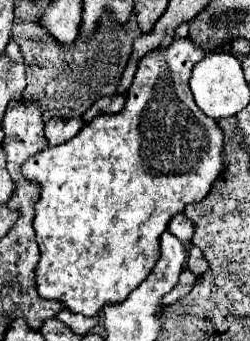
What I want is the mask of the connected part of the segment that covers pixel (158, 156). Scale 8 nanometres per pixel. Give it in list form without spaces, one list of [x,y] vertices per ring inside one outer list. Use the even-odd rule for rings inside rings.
[[[189,35],[187,37],[175,37],[169,47],[161,47],[161,49],[155,49],[153,53],[147,53],[139,61],[139,69],[135,73],[133,85],[127,91],[125,107],[119,113],[115,113],[115,115],[111,115],[111,113],[97,115],[93,121],[85,123],[85,127],[73,139],[69,139],[67,143],[61,143],[61,145],[55,145],[55,147],[47,147],[45,151],[35,153],[33,157],[29,157],[23,163],[25,179],[37,181],[41,185],[41,199],[35,205],[33,229],[37,233],[37,243],[39,243],[39,251],[41,251],[41,261],[37,265],[37,291],[39,291],[39,295],[43,299],[59,299],[59,301],[65,303],[65,307],[69,311],[81,313],[85,317],[97,315],[97,311],[105,303],[125,301],[127,295],[149,275],[149,271],[157,263],[159,237],[165,233],[167,223],[171,221],[171,217],[181,213],[187,203],[201,201],[209,193],[213,183],[219,179],[219,175],[225,171],[225,167],[227,167],[225,149],[223,149],[225,147],[223,145],[223,137],[225,135],[221,133],[217,121],[213,121],[211,117],[205,117],[205,113],[201,113],[201,109],[197,109],[197,103],[193,101],[191,89],[189,89],[189,73],[193,71],[193,65],[197,65],[197,61],[201,61],[203,55],[205,55],[205,49],[195,45]]]

